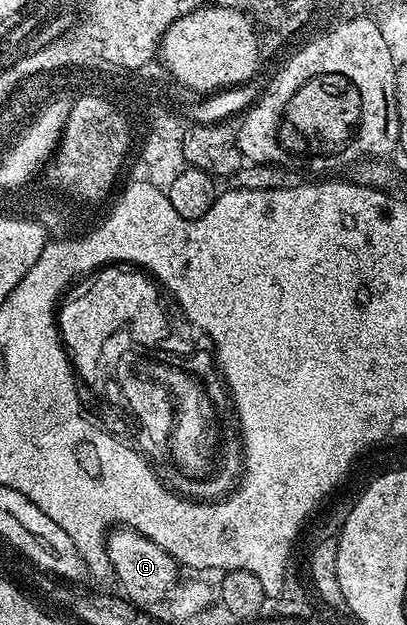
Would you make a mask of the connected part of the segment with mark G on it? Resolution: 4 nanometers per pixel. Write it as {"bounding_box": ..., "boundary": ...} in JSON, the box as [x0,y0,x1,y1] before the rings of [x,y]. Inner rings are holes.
{"bounding_box":[106,528,180,608],"boundary":[[[114,528],[107,533],[106,551],[113,577],[122,585],[121,593],[139,608],[148,608],[153,602],[165,603],[171,591],[180,582],[180,564],[160,544],[129,528]]]}

